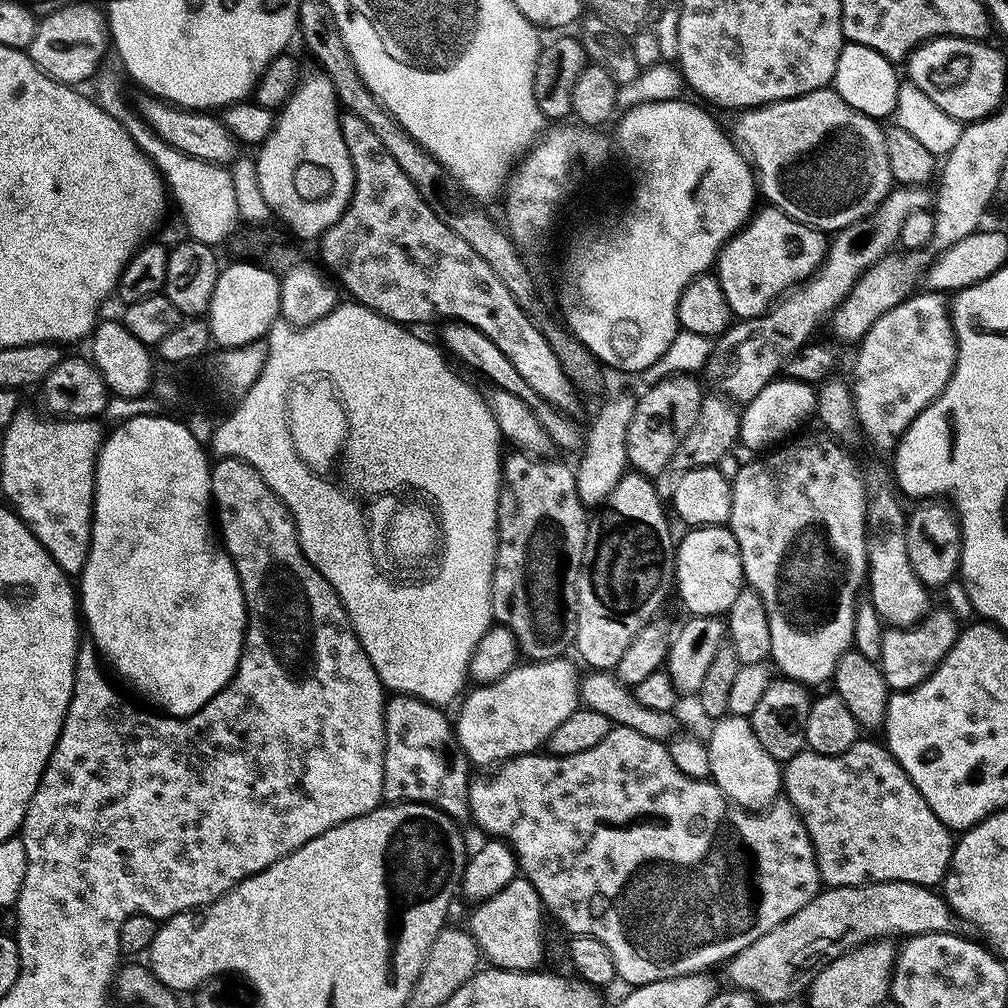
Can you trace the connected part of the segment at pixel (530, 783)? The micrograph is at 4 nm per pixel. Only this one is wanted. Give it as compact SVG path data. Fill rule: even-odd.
M616 726L610 734L606 734L606 738L602 738L602 742L598 742L598 746L590 746L590 750L582 750L582 754L552 755L549 760L528 760L528 776L524 776L524 755L505 760L495 772L496 776L478 779L475 777L469 783L468 808L471 821L475 821L477 826L486 832L485 835L511 845L523 879L532 883L534 890L538 890L541 905L564 923L568 934L598 938L598 942L605 944L606 950L610 950L610 958L614 958L617 977L621 981L624 979L625 985L635 986L675 976L690 976L708 969L706 967L710 964L727 962L751 940L766 934L766 930L774 930L774 926L786 922L786 918L802 910L802 906L806 906L806 902L813 900L816 893L821 891L822 881L816 865L816 851L812 849L808 831L804 829L800 815L791 804L777 802L755 813L758 823L772 824L772 828L760 828L753 834L756 861L752 864L748 836L740 829L740 823L746 816L745 809L730 806L730 801L711 779L695 780L682 774L682 770L674 766L674 758L670 758L667 743L646 738L646 734L638 734L638 730Z

